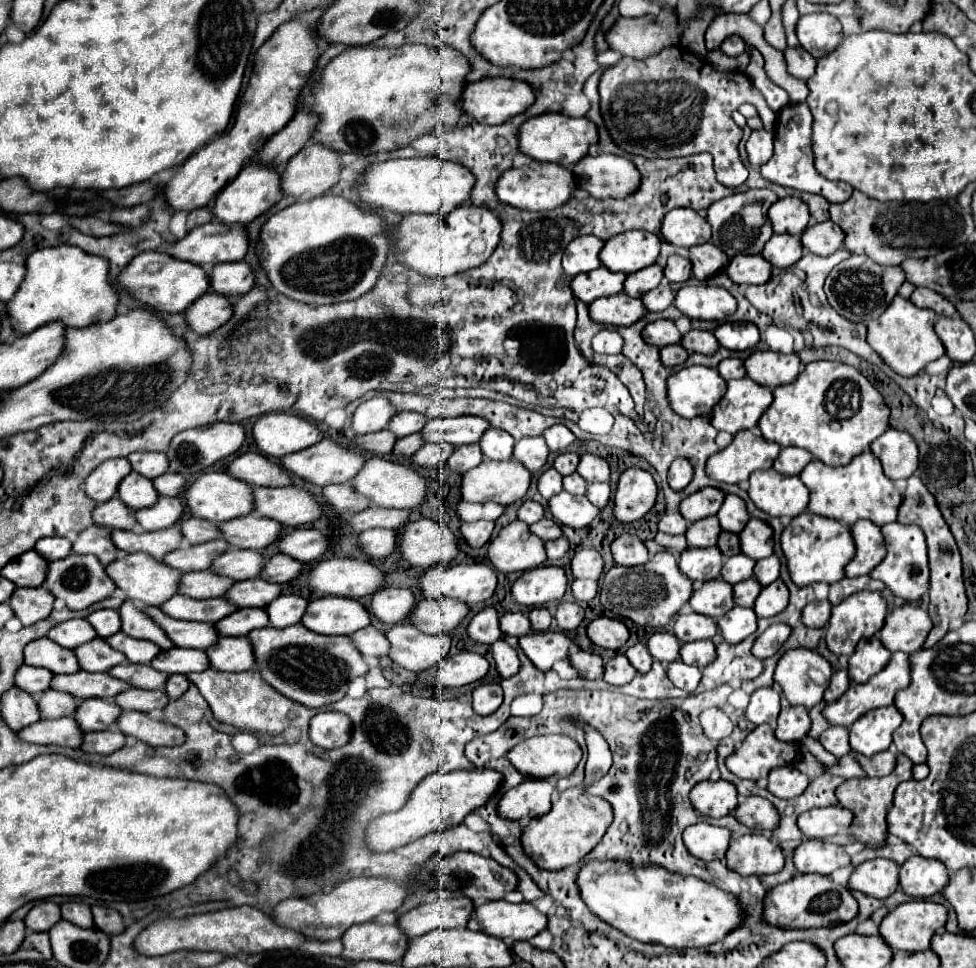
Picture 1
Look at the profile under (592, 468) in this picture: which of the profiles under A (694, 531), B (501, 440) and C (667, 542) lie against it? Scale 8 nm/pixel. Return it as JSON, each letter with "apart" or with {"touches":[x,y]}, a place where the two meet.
{"A":"apart","B":"apart","C":"apart"}

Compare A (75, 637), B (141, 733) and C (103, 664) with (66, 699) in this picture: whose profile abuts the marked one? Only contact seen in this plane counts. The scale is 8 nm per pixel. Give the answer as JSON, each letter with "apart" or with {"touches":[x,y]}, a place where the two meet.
{"A":"apart","B":"apart","C":"apart"}

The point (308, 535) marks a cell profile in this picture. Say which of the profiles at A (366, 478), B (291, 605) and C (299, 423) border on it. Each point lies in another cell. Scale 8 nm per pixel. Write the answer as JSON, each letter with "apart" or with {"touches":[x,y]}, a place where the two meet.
{"A":"apart","B":"apart","C":"apart"}

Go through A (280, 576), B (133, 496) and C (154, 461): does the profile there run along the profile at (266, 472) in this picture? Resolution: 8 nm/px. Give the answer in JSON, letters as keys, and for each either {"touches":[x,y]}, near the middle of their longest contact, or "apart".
{"A":"apart","B":"apart","C":"apart"}

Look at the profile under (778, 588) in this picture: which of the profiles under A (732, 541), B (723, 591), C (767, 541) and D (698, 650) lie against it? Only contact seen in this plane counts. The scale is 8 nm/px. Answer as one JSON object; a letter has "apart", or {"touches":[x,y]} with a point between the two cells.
{"A":"apart","B":"apart","C":"apart","D":"apart"}

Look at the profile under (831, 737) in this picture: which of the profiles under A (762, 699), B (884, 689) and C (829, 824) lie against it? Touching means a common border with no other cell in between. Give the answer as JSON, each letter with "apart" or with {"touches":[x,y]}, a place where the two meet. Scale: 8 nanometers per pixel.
{"A":"apart","B":{"touches":[840,725]},"C":"apart"}

